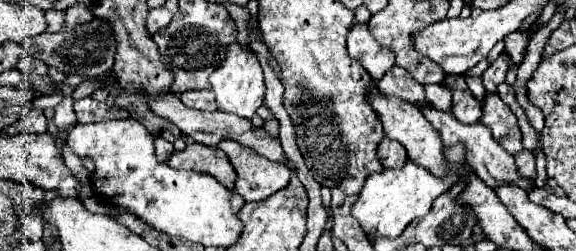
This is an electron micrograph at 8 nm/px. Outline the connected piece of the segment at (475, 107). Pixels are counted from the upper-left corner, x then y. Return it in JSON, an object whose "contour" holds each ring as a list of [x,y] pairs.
{"contour":[[[454,91],[452,97],[452,113],[460,123],[478,123],[482,105],[470,91]]]}

